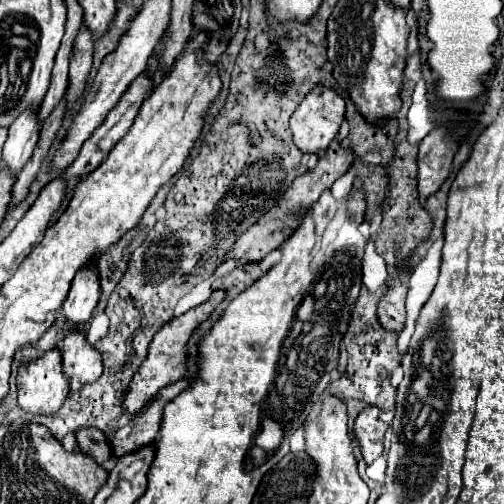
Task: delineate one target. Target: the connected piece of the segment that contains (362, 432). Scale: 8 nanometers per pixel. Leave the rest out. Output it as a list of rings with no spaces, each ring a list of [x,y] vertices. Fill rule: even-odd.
[[[366,407],[354,421],[354,437],[360,443],[366,463],[372,463],[376,457],[380,457],[384,449],[384,433],[388,425],[378,419],[378,413],[378,407]]]

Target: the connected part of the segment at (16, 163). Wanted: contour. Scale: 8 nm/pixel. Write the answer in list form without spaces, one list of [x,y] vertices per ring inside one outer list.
[[[24,111],[24,115],[16,117],[12,123],[8,139],[4,143],[4,165],[14,173],[20,173],[24,163],[32,157],[40,133],[38,111]]]

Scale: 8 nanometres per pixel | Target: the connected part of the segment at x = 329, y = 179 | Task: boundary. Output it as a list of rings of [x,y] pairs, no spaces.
[[[336,137],[336,139],[330,143],[326,155],[324,155],[322,159],[318,159],[318,165],[316,165],[312,171],[308,171],[308,173],[296,177],[296,179],[292,181],[292,185],[288,187],[288,191],[280,197],[280,203],[276,203],[276,207],[272,207],[272,211],[268,211],[266,215],[262,215],[248,231],[244,231],[244,233],[234,241],[234,245],[230,247],[230,251],[228,251],[222,259],[224,259],[224,261],[244,259],[246,263],[262,261],[270,251],[274,251],[274,249],[290,235],[290,231],[294,231],[294,227],[298,225],[302,213],[310,209],[308,203],[316,203],[316,201],[318,201],[318,195],[322,195],[322,191],[330,189],[332,183],[348,171],[348,167],[350,167],[352,161],[354,161],[354,151],[352,151],[352,149],[344,149],[344,147],[340,145],[340,139]]]

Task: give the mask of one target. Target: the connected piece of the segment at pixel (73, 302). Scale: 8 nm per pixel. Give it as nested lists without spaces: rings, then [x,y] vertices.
[[[90,263],[72,281],[72,291],[68,291],[68,299],[64,299],[62,313],[70,323],[82,325],[92,317],[98,299],[100,299],[100,273],[96,263]]]

